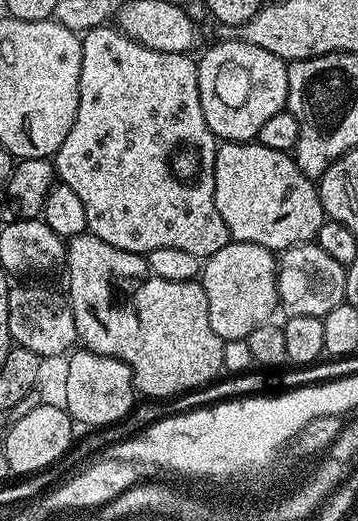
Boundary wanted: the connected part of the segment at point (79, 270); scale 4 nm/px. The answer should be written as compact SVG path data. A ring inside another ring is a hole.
M90 231L70 238L65 245L65 269L67 273L67 289L73 319L75 320L76 338L92 353L100 353L106 357L117 359L125 363L131 369L131 377L135 380L136 390L147 399L174 399L190 390L202 389L205 385L210 385L224 372L223 367L223 340L213 331L213 326L209 323L209 299L205 299L205 291L198 280L193 281L174 281L173 279L161 279L160 277L149 276L146 256L142 253L130 253L121 251L105 239L93 235Z

